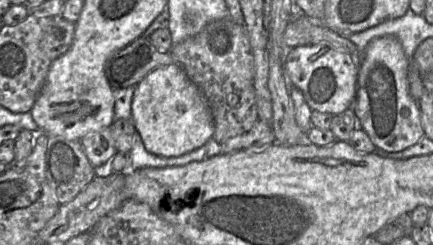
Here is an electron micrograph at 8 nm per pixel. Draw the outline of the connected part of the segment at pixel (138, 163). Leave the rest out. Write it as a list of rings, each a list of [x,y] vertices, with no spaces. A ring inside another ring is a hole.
[[[135,131],[133,145],[128,153],[129,169],[138,170],[147,167],[165,168],[183,166],[190,162],[202,161],[206,158],[207,143],[202,147],[178,157],[159,157],[149,153],[141,139],[140,134]]]

